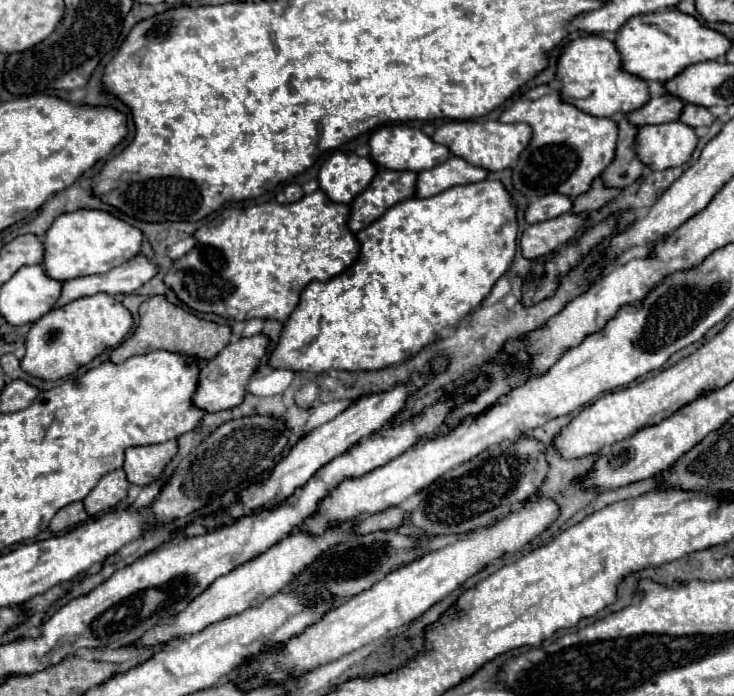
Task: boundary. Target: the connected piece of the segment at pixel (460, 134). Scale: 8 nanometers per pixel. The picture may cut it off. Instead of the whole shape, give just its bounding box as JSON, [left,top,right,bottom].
[434,121,530,171]

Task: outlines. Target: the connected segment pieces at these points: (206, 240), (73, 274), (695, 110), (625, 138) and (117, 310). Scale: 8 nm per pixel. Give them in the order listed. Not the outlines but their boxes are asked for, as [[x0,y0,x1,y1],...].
[[164,189,358,323],[42,209,142,281],[678,105,714,129],[600,117,646,189],[20,293,132,381]]

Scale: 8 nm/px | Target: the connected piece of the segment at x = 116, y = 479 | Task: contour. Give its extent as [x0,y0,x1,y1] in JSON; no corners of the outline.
[84,469,128,515]

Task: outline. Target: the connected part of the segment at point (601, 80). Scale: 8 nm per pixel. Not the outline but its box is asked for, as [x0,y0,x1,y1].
[556,35,648,117]

